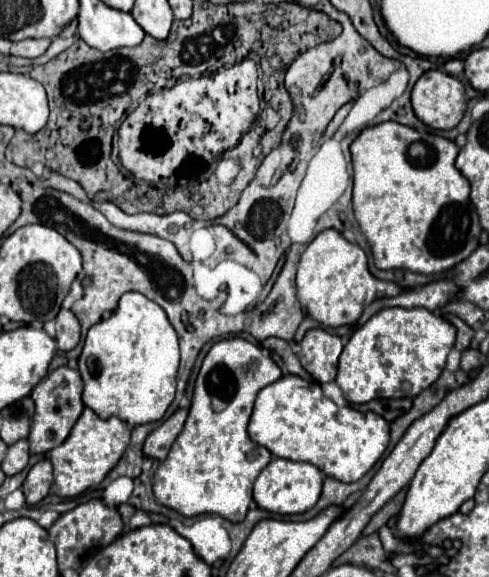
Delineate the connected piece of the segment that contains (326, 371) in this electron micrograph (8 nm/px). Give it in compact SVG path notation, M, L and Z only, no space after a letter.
M309 329L301 341L299 359L305 371L323 385L335 379L341 349L343 343L337 335L331 335L325 329Z

